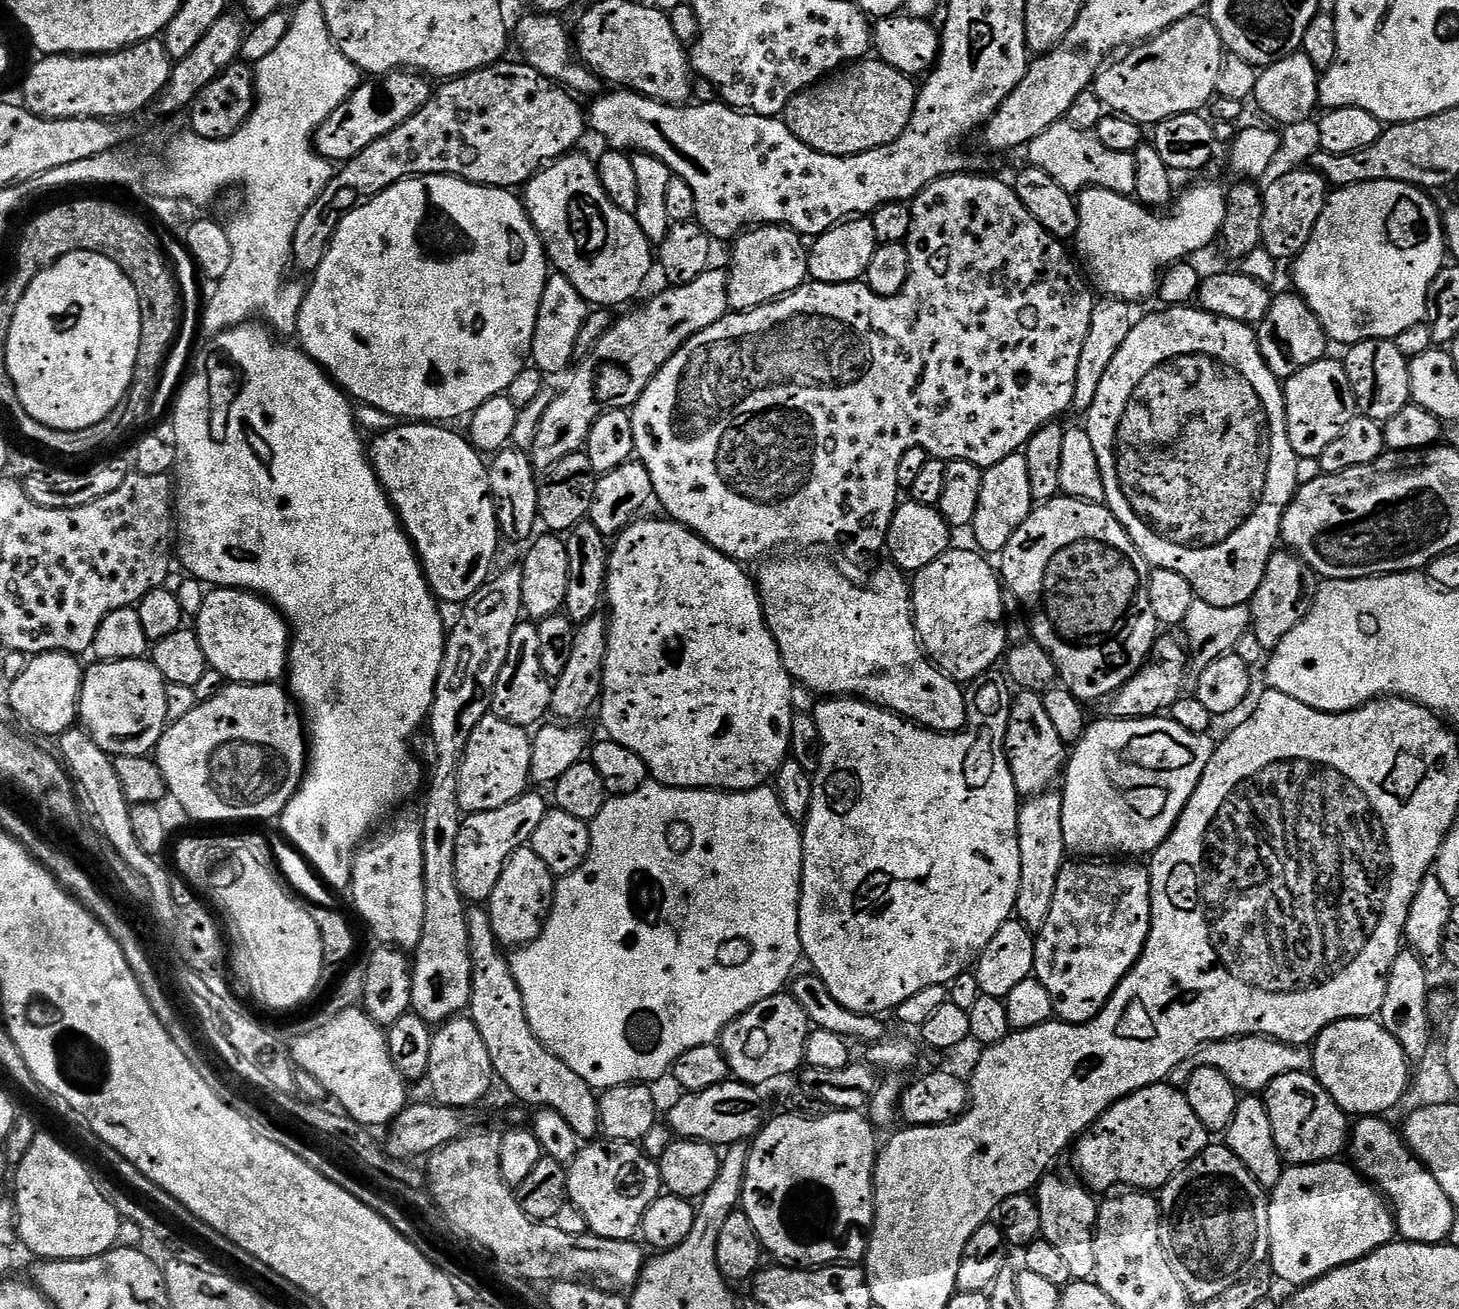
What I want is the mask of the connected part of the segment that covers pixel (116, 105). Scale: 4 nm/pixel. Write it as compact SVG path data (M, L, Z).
M163 39L143 40L117 52L101 56L50 56L45 55L28 72L24 80L23 107L36 116L47 120L69 120L70 118L94 118L115 120L132 118L144 107L151 105L172 80L173 58L166 50Z

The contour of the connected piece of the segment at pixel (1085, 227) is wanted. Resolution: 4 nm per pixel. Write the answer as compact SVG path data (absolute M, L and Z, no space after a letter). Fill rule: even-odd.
M1200 184L1181 196L1179 193L1170 211L1161 214L1135 199L1119 196L1107 189L1087 188L1079 193L1076 200L1078 230L1074 237L1075 259L1087 283L1101 297L1129 302L1144 300L1151 292L1153 295L1157 291L1165 269L1187 261L1195 252L1217 243L1226 218L1225 199L1223 187Z

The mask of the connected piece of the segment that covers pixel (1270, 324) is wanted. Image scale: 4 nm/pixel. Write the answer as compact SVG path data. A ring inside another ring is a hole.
M1299 294L1291 295L1273 295L1270 310L1258 325L1262 358L1266 358L1266 366L1281 378L1290 377L1298 370L1325 359L1330 347L1329 338L1310 306Z

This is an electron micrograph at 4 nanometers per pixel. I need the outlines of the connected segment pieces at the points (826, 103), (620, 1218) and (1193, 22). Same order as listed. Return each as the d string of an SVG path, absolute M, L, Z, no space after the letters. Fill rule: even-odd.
M865 58L847 65L843 70L821 80L820 83L813 84L805 92L799 92L784 107L782 119L786 127L815 152L831 156L857 156L893 144L904 133L914 114L917 91L918 84L913 77L894 70L894 66L884 63L879 58Z
M600 1138L595 1142L585 1143L567 1165L569 1201L578 1206L578 1210L582 1210L591 1235L615 1240L633 1239L640 1232L640 1223L646 1210L650 1210L650 1206L662 1195L660 1165L653 1157L651 1160L640 1147L639 1143L631 1140Z
M1207 15L1187 16L1151 40L1143 41L1131 50L1125 51L1117 64L1109 63L1101 68L1094 81L1094 91L1109 113L1130 118L1141 126L1155 126L1172 116L1200 112L1203 104L1205 103L1205 107L1216 96L1218 74L1224 65L1225 55L1226 49L1222 38Z

